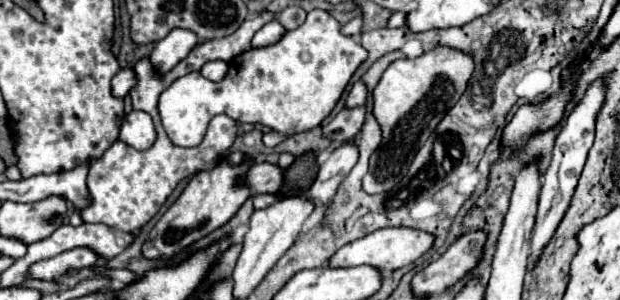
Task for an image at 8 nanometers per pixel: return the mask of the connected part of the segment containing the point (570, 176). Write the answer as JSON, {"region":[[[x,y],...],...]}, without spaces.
{"region":[[[597,81],[589,87],[589,91],[585,93],[585,97],[577,103],[577,107],[571,111],[569,119],[565,121],[563,129],[559,131],[557,139],[555,139],[555,147],[553,147],[553,157],[551,157],[551,165],[547,169],[547,173],[543,175],[543,185],[541,185],[541,193],[539,193],[539,211],[537,211],[537,225],[535,225],[535,233],[531,237],[531,255],[533,261],[539,257],[541,249],[545,247],[545,243],[551,239],[551,235],[555,233],[565,209],[569,207],[573,189],[577,185],[579,173],[583,169],[583,163],[587,159],[587,151],[591,149],[593,143],[593,135],[595,135],[595,117],[599,113],[603,105],[603,85]]]}

